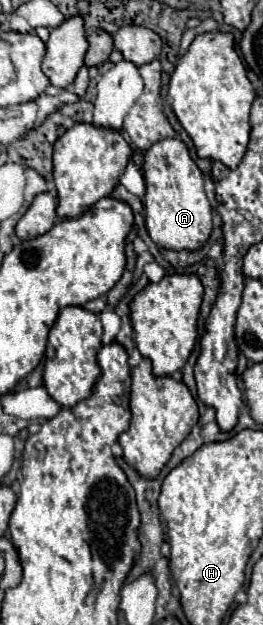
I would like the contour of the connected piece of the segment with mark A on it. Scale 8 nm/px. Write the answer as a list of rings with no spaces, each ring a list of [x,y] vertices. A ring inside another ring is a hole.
[[[177,138],[155,142],[143,158],[145,176],[145,228],[151,240],[171,250],[195,250],[211,234],[213,212],[203,190],[203,172],[189,156],[187,146]]]

